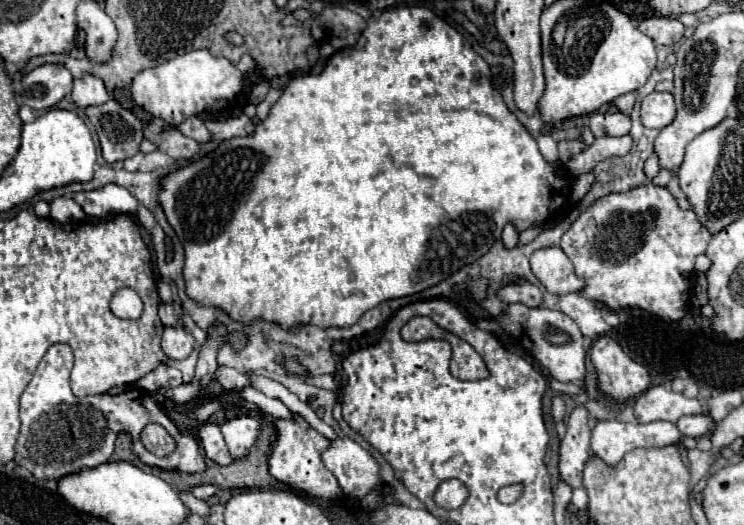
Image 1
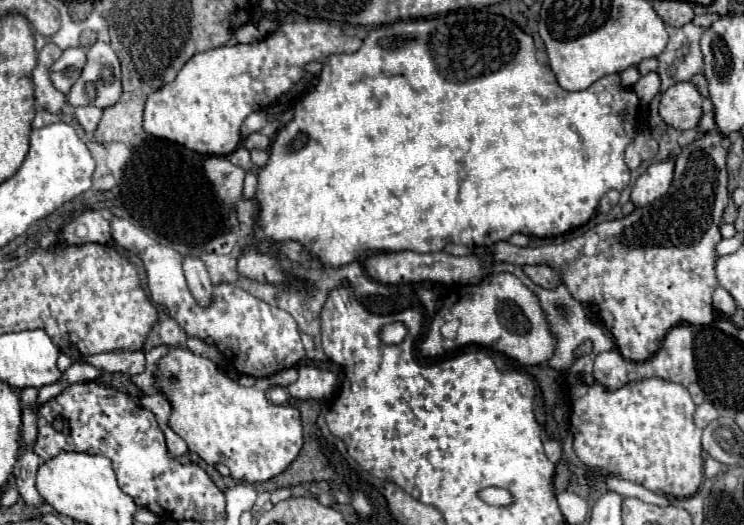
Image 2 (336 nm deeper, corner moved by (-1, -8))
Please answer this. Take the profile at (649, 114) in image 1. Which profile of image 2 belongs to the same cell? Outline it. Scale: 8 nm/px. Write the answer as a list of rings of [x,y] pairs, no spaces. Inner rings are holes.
[[[691,82],[673,84],[659,102],[659,116],[675,130],[691,130],[701,118],[701,94]]]

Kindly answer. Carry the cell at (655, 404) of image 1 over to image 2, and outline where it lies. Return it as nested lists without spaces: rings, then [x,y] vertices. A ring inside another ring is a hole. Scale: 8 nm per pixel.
[[[703,402],[703,404],[699,404],[695,408],[695,416],[693,418],[695,418],[695,424],[699,428],[705,428],[709,422],[713,422],[713,420],[719,418],[719,412],[715,410],[715,406],[711,402]]]

